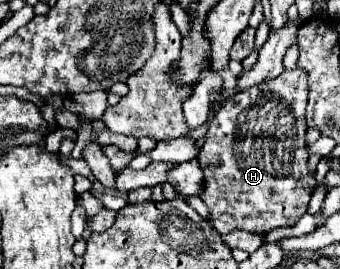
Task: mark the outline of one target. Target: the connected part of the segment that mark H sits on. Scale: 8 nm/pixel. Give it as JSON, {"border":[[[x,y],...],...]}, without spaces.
{"border":[[[304,70],[282,72],[278,78],[262,82],[258,86],[238,92],[226,100],[210,122],[206,142],[200,148],[198,162],[206,176],[206,190],[202,194],[204,204],[210,210],[210,222],[220,234],[232,230],[246,230],[250,234],[266,234],[276,228],[294,226],[308,210],[312,192],[316,190],[314,172],[308,168],[308,144],[306,144],[306,110],[308,84]]]}

